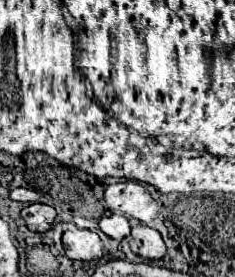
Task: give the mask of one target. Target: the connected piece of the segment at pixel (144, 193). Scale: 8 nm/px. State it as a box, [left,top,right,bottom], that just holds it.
[105,181,159,223]

